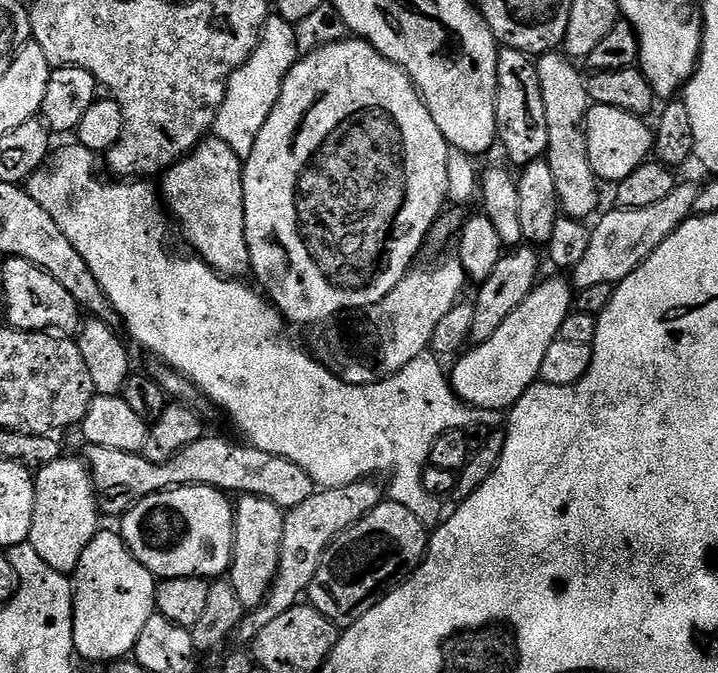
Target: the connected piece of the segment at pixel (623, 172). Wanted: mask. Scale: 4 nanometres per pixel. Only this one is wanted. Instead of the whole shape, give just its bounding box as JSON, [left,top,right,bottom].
[586,104,654,182]

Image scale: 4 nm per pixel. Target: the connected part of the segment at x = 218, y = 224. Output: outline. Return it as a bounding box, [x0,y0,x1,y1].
[158,138,252,278]

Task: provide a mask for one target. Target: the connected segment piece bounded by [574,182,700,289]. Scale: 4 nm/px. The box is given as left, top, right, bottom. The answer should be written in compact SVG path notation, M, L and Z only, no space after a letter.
M680 182L674 190L670 190L668 197L662 198L662 202L654 206L617 207L616 212L608 212L604 217L601 215L592 228L592 237L586 255L574 269L575 287L582 289L586 286L603 284L615 286L626 279L643 260L654 254L654 250L658 250L658 246L662 246L662 242L666 242L666 238L670 238L670 234L674 234L674 230L678 230L678 226L682 226L685 220L693 215L694 198L698 198L699 193L700 189L695 183L692 185Z

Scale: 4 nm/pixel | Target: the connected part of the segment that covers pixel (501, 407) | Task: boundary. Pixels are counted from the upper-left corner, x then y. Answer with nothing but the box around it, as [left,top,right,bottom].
[450,278,574,412]

